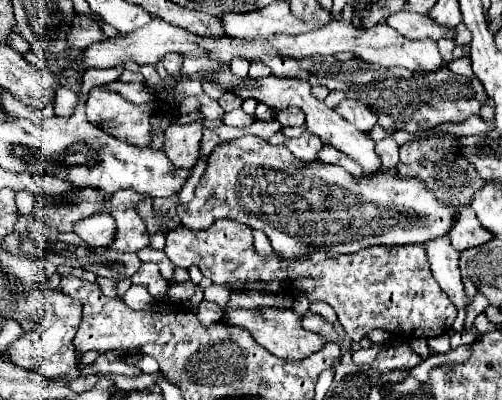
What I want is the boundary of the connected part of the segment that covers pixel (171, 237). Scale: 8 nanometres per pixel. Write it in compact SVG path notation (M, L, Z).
M215 220L209 230L187 230L175 228L167 234L165 250L167 258L173 266L189 268L191 264L199 266L203 276L211 278L215 284L229 284L233 290L261 290L261 292L275 292L299 296L305 292L311 302L323 300L333 306L341 326L345 328L347 336L353 342L359 342L367 332L381 328L391 332L393 336L405 338L433 338L447 334L455 316L457 308L449 300L447 292L441 290L433 274L429 272L429 264L425 264L425 250L421 244L409 246L371 246L363 248L355 254L331 254L331 252L313 252L313 256L305 256L305 260L281 260L281 256L273 254L269 258L261 258L253 248L253 230L235 220Z

